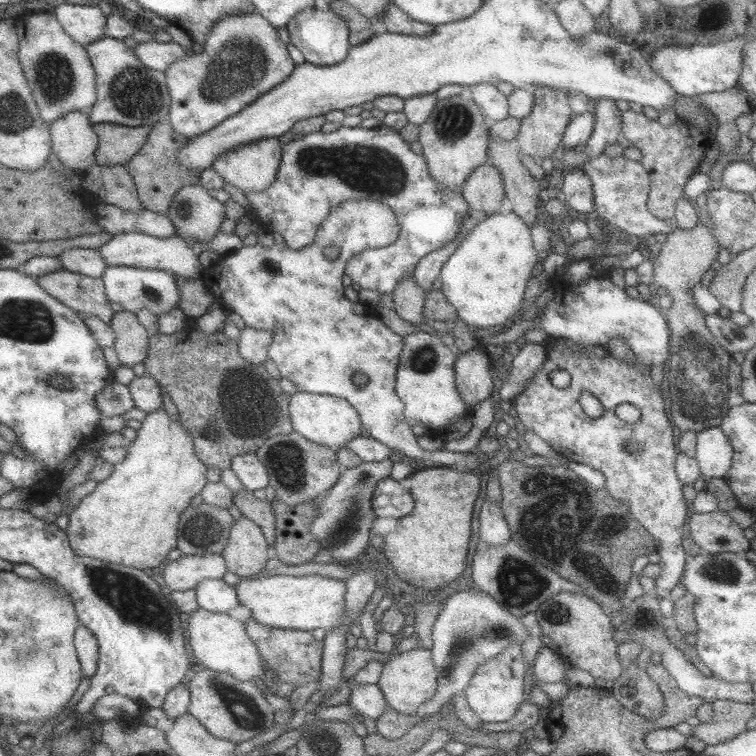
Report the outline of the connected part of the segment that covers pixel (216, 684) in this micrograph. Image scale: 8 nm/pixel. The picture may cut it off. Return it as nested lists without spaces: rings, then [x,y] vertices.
[[[204,668],[200,672],[193,673],[190,681],[185,683],[190,694],[189,713],[196,717],[217,739],[226,739],[238,744],[262,734],[262,731],[270,730],[275,724],[274,709],[256,683],[250,682],[250,680],[242,682],[242,680],[236,680],[232,674]]]

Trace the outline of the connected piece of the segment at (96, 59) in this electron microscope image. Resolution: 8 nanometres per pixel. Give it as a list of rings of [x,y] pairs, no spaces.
[[[110,36],[88,44],[86,51],[96,74],[97,91],[97,102],[88,111],[90,122],[139,127],[168,120],[171,97],[165,72],[142,64],[134,50],[128,48],[123,40]]]

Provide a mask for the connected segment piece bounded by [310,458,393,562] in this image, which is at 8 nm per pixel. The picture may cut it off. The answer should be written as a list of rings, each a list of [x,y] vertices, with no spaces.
[[[389,458],[380,462],[362,461],[362,464],[347,469],[325,496],[317,500],[315,518],[310,524],[310,535],[320,544],[322,555],[326,551],[330,552],[330,561],[351,562],[352,558],[356,560],[370,544],[374,544],[370,539],[374,524],[372,496],[378,482],[390,477],[392,465]]]

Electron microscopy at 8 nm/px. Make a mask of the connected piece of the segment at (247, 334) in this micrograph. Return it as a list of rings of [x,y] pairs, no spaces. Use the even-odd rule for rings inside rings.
[[[245,326],[237,339],[238,352],[244,360],[252,364],[264,364],[269,358],[268,351],[273,337],[266,330],[254,330]]]

